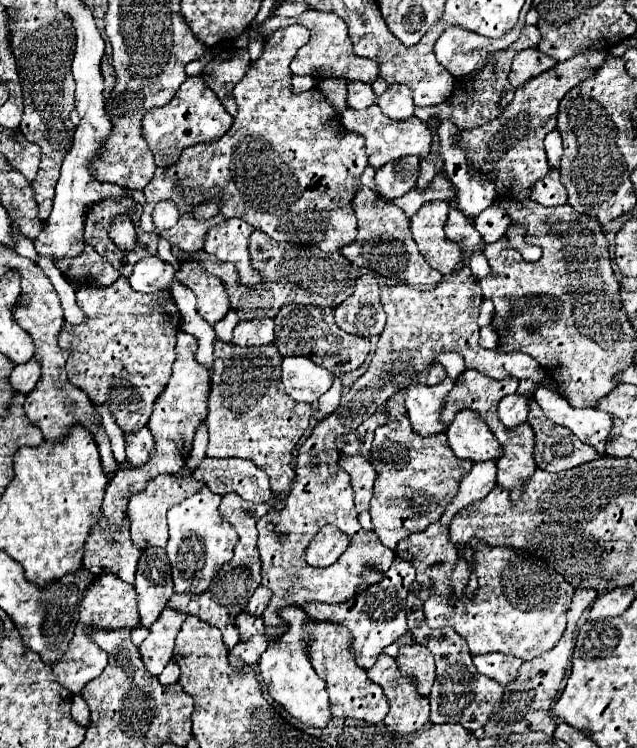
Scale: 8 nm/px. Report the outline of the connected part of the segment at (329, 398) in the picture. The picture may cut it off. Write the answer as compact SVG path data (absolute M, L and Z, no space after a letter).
M335 378L333 386L329 388L329 392L325 392L319 398L319 408L315 412L315 418L317 420L325 420L329 414L333 414L335 408L339 406L339 398L341 398L341 382L339 382L339 378Z

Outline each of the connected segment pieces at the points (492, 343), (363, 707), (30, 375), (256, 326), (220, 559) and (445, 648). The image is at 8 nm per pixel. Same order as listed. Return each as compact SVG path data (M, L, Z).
M491 326L481 328L481 344L485 344L485 348L497 348L497 332Z
M307 618L305 622L309 624L309 630L311 630L311 636L307 640L309 660L315 672L323 680L327 680L327 692L331 698L331 714L335 718L357 718L357 720L365 720L371 724L381 722L383 716L389 712L389 702L385 700L381 686L373 684L367 678L367 672L359 668L357 662L353 660L353 654L349 648L353 636L349 636L349 630L335 626L333 622L327 622L327 620L321 622L321 620Z
M29 360L27 364L21 364L21 366L15 366L9 380L11 380L11 386L17 390L17 392L23 392L23 394L29 394L37 380L41 378L41 366L37 364L37 360Z
M273 318L239 322L233 330L233 344L237 346L261 346L273 342Z
M203 488L195 496L183 500L181 504L173 506L167 512L169 520L169 542L165 546L167 556L171 560L173 568L173 584L177 594L191 594L199 596L205 592L211 584L211 580L217 576L217 572L229 564L233 558L233 548L239 540L233 526L225 524L225 520L219 514L219 502L221 496L209 492L209 488Z
M419 594L407 596L407 624L409 624L409 632L415 638L415 642L427 646L431 650L431 654L435 656L435 664L437 664L435 682L433 682L433 688L429 694L429 702L431 702L431 718L429 720L433 724L457 722L463 728L475 732L477 728L481 728L487 722L495 704L501 702L503 686L487 676L481 676L477 672L477 668L473 668L471 652L465 644L465 640L461 640L461 636L457 636L457 632L453 628L431 630L427 626L423 608L415 606L415 604L423 604L423 602L425 600L421 600Z

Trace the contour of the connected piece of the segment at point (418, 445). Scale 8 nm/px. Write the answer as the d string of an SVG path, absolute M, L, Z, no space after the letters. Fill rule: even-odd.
M407 416L375 430L371 464L377 470L377 480L369 514L373 532L389 550L395 550L405 536L423 532L429 524L437 522L457 494L461 478L469 474L469 468L473 466L469 460L461 460L453 454L445 434L417 436Z

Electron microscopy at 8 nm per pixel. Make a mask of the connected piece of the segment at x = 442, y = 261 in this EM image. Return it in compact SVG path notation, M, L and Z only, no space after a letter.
M431 200L425 202L411 218L411 232L419 252L429 262L429 266L443 276L457 270L463 256L461 246L449 242L443 232L449 208L451 206L447 200Z

